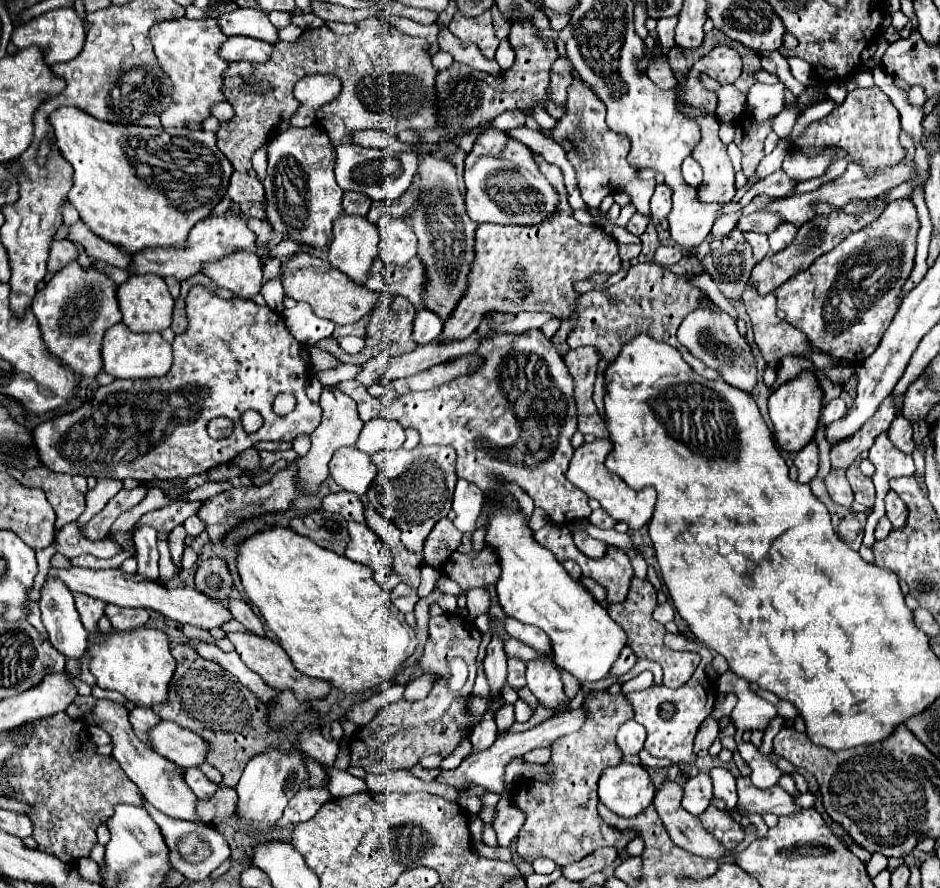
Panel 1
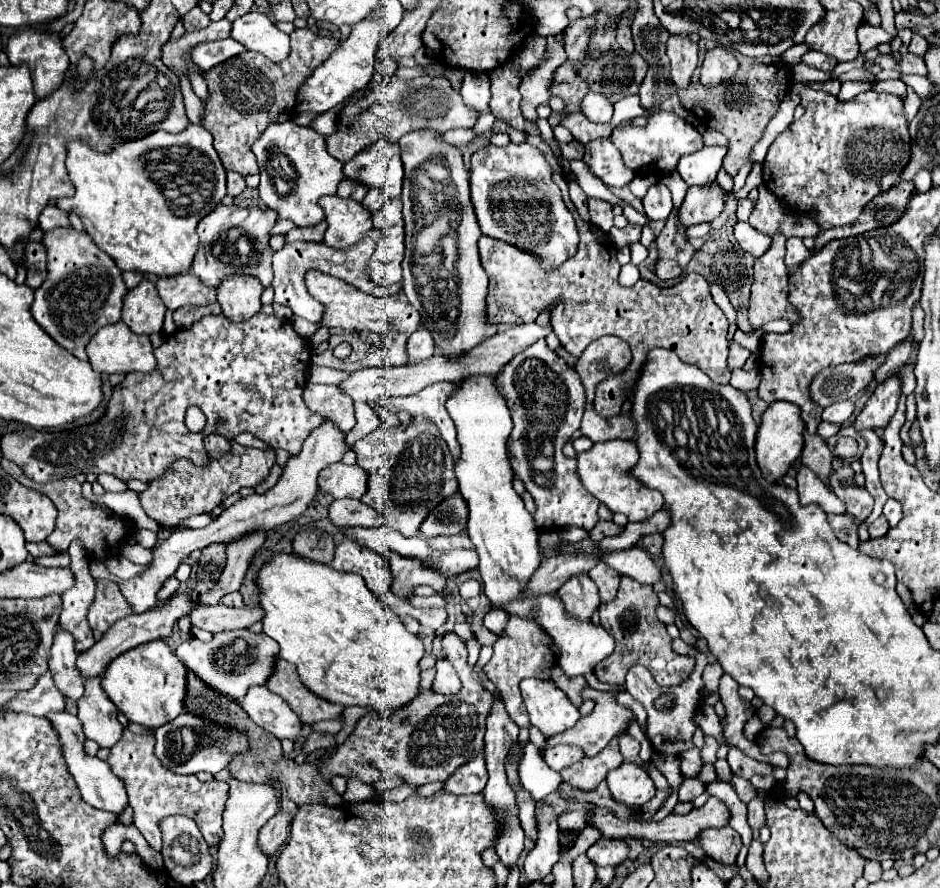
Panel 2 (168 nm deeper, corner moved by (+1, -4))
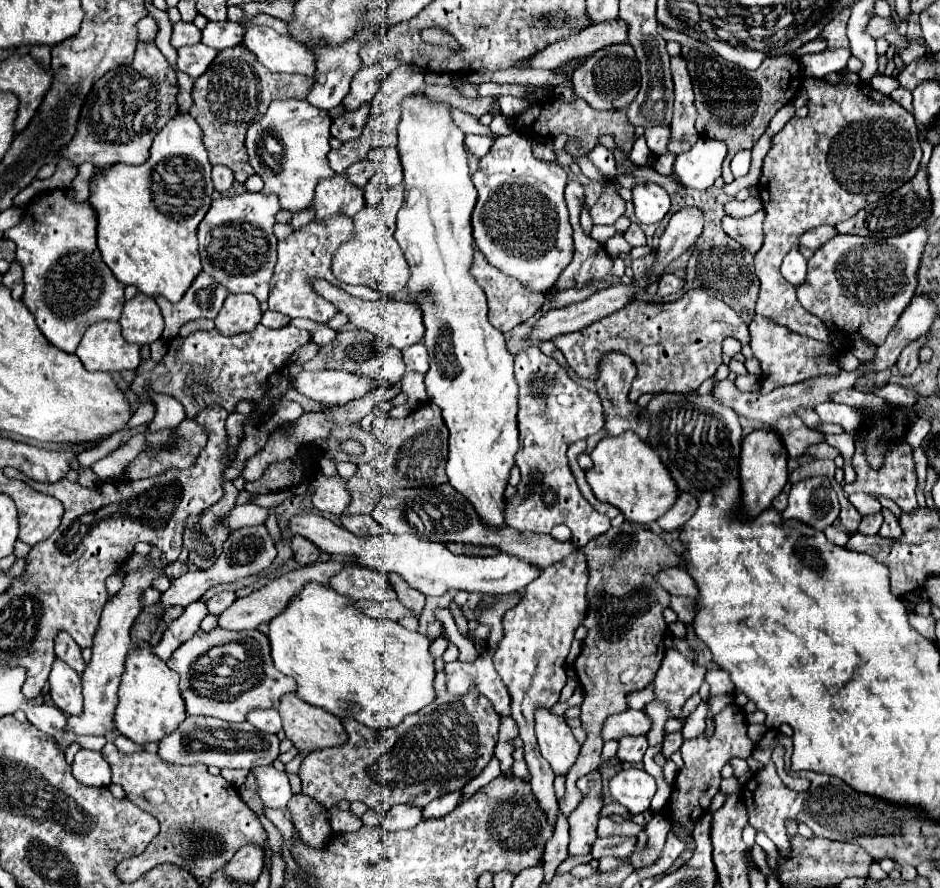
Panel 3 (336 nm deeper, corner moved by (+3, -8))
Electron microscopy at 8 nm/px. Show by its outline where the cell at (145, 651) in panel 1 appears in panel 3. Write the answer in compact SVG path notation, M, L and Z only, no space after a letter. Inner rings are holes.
M147 647L133 649L127 655L127 665L117 697L119 703L113 715L113 725L121 735L141 745L147 745L151 741L159 743L167 733L173 733L187 717L183 697L179 693L179 675L171 671L165 661L155 657Z

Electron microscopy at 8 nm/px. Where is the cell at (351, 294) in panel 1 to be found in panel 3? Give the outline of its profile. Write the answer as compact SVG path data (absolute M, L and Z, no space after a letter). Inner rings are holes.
M313 279L313 289L315 293L323 295L327 301L335 303L339 307L341 313L345 313L349 317L349 321L357 327L357 329L365 329L371 331L375 337L385 339L389 345L393 345L395 349L405 349L413 343L419 343L425 335L425 325L423 325L423 313L421 307L413 301L393 301L393 299L379 299L379 301L365 301L359 297L353 297L349 293L345 293L343 289L327 283L325 279Z

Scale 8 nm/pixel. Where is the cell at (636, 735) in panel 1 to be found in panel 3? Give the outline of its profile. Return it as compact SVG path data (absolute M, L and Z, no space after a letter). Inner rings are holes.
M639 735L639 737L623 737L619 741L617 757L623 763L641 763L647 747L649 747L649 743L647 743L647 737L645 735Z

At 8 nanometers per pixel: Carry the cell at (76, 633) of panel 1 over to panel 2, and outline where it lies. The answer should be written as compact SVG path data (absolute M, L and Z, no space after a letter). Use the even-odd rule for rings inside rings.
M57 623L55 641L49 657L49 669L57 681L57 687L69 699L78 700L83 695L83 681L75 667L75 659L77 659L77 651L75 651L73 635L61 629L61 625Z

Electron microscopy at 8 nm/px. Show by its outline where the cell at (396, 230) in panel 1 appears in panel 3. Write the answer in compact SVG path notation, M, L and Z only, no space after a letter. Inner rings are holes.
M403 183L389 187L377 205L373 207L365 205L359 213L355 213L355 217L351 219L355 225L355 233L351 235L351 241L339 245L331 265L331 271L339 281L377 289L383 297L395 295L407 285L411 269L407 259L403 257L399 243L393 237L395 215L401 209L401 205L403 205Z

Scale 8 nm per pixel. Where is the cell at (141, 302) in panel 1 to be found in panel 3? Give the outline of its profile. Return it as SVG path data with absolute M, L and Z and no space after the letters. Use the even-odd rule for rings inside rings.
M137 293L125 303L121 313L121 333L129 343L151 345L163 333L161 309L153 297Z

